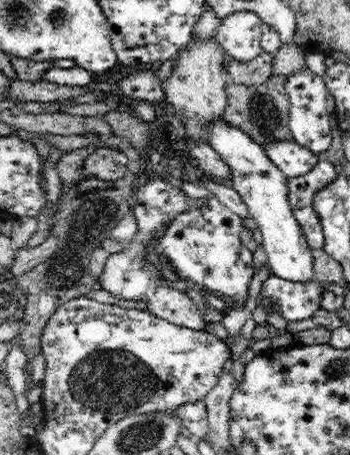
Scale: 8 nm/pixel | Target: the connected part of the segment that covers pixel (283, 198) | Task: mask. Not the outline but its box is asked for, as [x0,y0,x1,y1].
[206,120,314,282]

